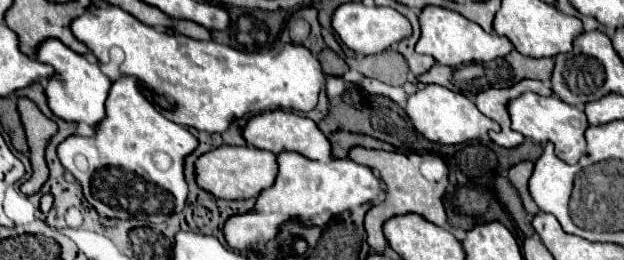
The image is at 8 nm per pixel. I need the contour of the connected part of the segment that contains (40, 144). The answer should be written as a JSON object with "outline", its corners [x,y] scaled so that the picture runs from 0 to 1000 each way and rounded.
{"outline":[[[42,373],[29,381],[29,427],[35,442],[35,473],[42,496],[42,527],[45,527],[45,558],[48,558],[48,627],[54,650],[51,681],[42,704],[35,704],[32,727],[42,750],[54,750],[54,742],[64,742],[67,712],[74,704],[74,688],[80,673],[74,612],[71,612],[71,581],[74,581],[80,527],[90,519],[93,481],[83,458],[77,458],[74,442],[67,442],[67,427]]]}

